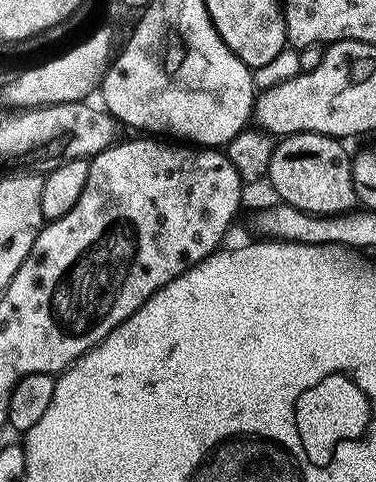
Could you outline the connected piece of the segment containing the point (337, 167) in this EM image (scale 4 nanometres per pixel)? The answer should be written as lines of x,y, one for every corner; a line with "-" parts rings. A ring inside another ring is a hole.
298,133
284,138
276,144
267,178
268,184
271,183
284,204
297,207
299,211
305,211
314,217
339,217
343,213
356,212
360,200
353,183
353,157
352,154
347,154
343,145
346,144
340,138
316,133

